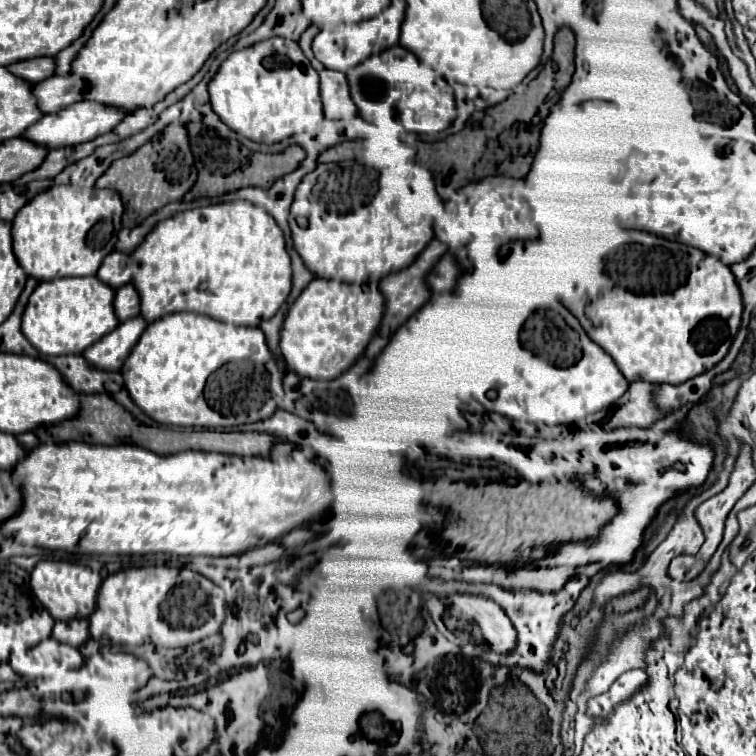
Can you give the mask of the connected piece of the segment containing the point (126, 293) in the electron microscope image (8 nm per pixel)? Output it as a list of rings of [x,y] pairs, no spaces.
[[[128,283],[116,291],[116,315],[120,321],[132,319],[140,313],[140,297],[134,283]]]

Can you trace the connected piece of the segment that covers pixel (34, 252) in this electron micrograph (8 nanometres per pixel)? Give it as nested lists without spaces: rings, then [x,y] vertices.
[[[54,185],[28,201],[12,221],[14,253],[36,279],[96,275],[104,257],[114,251],[122,227],[124,205],[112,189]]]

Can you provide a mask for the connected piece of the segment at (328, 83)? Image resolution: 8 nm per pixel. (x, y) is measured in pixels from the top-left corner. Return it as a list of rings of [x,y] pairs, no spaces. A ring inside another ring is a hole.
[[[320,71],[320,95],[324,103],[324,117],[328,119],[352,119],[356,105],[350,99],[346,75],[340,71]]]

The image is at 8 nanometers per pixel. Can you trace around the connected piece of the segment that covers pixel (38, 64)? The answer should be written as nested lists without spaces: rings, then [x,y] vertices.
[[[36,57],[36,59],[26,59],[26,61],[18,61],[14,65],[8,67],[12,73],[16,73],[18,77],[30,81],[30,83],[38,83],[44,81],[48,77],[54,75],[54,57]]]

